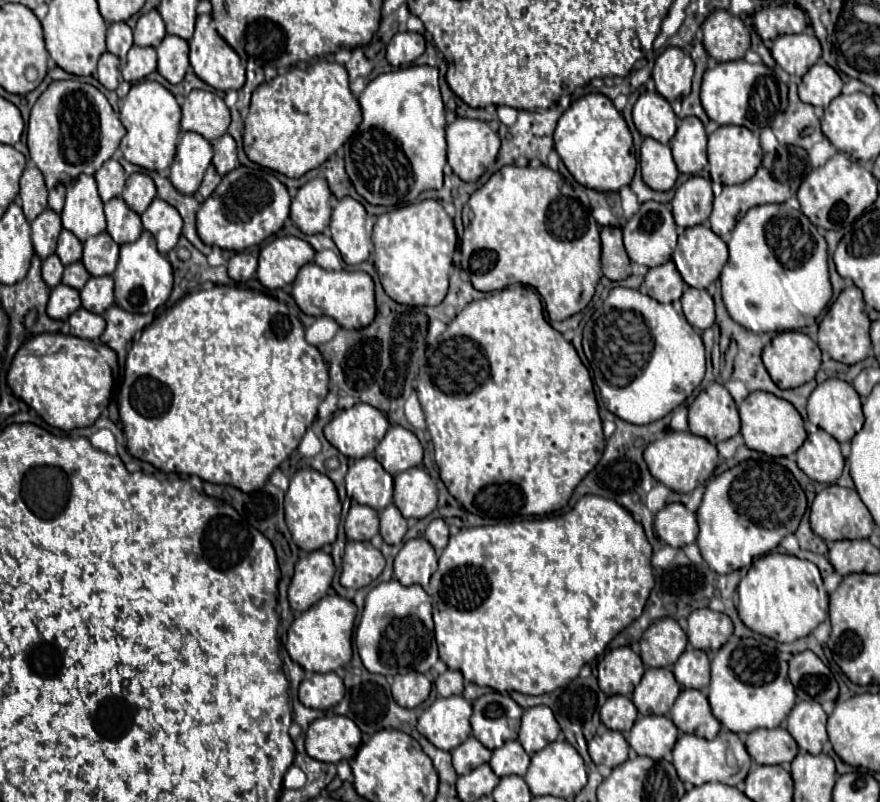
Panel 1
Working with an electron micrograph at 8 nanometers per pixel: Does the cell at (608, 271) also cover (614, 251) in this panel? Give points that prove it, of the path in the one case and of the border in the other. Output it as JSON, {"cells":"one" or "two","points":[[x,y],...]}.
{"cells":"one","points":[[608,261]]}

